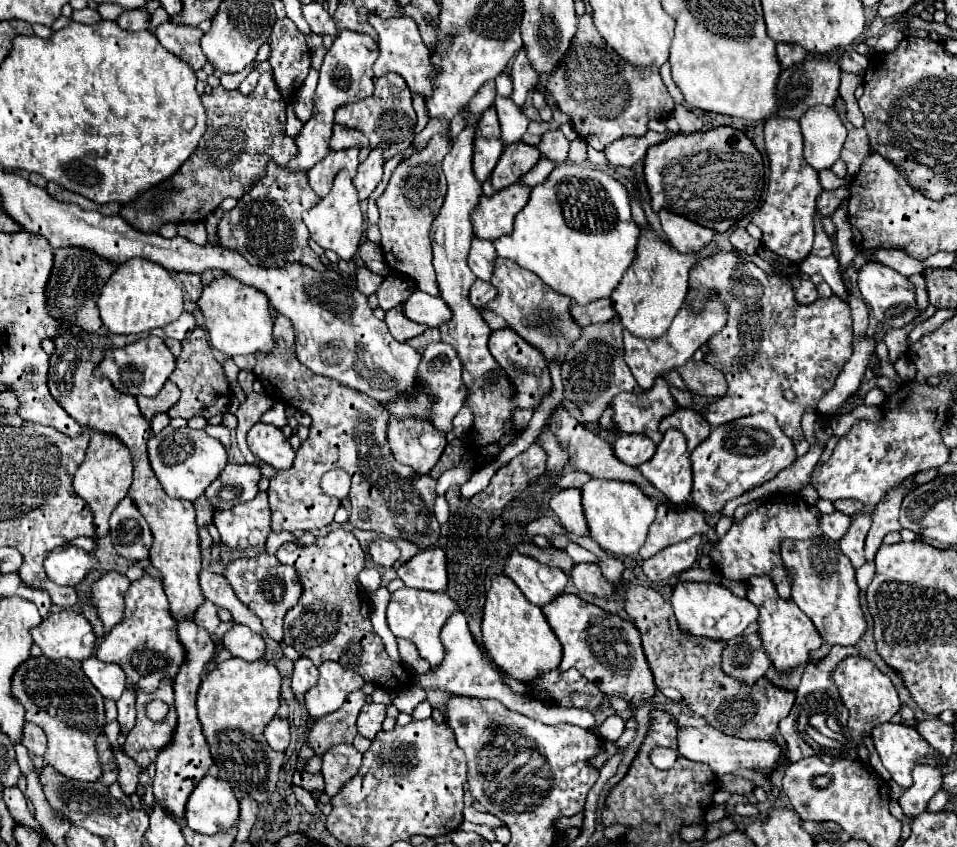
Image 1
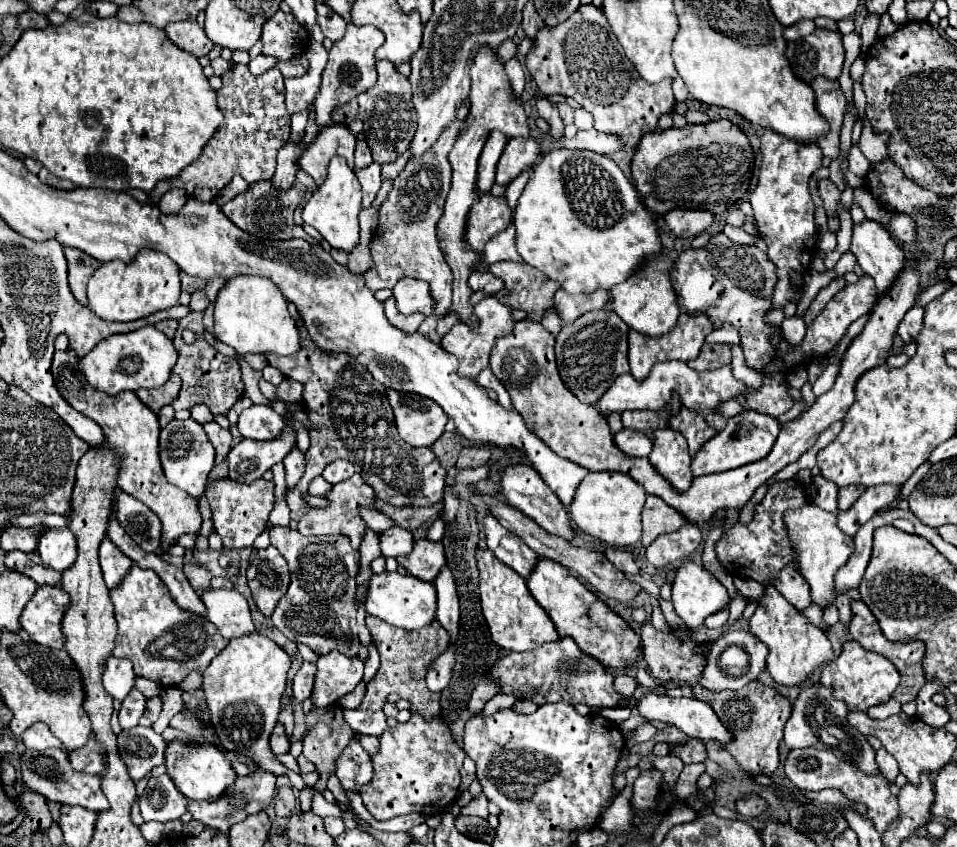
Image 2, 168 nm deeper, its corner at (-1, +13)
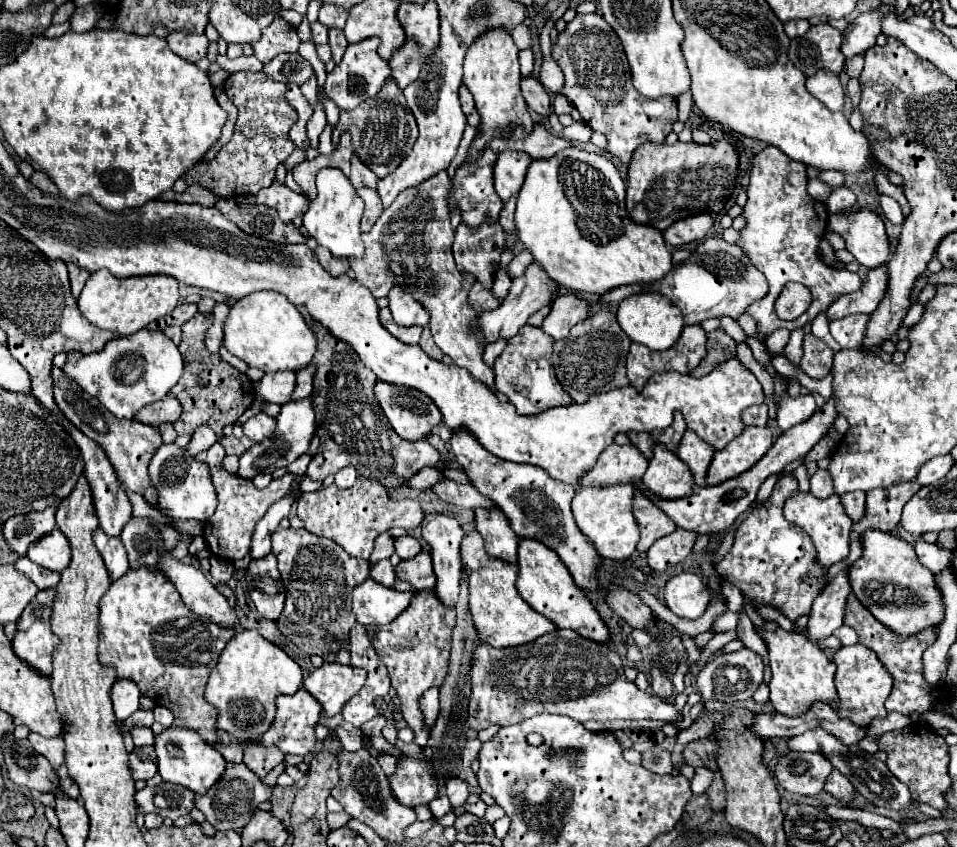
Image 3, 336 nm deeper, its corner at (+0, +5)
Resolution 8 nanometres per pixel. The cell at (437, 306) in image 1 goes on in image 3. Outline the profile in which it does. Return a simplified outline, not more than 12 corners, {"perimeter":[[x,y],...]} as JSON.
{"perimeter":[[401,287],[389,291],[397,325],[427,325],[425,307]]}

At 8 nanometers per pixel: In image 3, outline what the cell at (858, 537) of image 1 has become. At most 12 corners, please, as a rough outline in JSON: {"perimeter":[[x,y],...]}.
{"perimeter":[[917,481],[867,491],[867,515],[853,533],[895,531]]}

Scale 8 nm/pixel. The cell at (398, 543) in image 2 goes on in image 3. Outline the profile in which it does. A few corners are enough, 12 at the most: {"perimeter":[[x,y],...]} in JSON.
{"perimeter":[[415,537],[395,539],[395,553],[411,559],[421,551]]}

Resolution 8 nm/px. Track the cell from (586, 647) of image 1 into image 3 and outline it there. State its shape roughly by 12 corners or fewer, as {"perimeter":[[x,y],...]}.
{"perimeter":[[519,541],[519,595],[559,629],[611,633],[555,551]]}

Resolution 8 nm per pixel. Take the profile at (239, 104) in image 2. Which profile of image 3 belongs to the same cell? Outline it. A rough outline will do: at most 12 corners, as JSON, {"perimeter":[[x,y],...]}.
{"perimeter":[[233,73],[239,109],[215,159],[183,175],[217,197],[255,195],[295,149],[285,83]]}

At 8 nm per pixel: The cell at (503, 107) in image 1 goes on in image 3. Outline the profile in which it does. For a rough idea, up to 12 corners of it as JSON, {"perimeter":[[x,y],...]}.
{"perimeter":[[531,49],[519,51],[521,77],[533,73]]}

